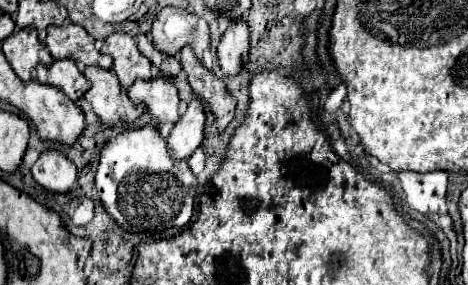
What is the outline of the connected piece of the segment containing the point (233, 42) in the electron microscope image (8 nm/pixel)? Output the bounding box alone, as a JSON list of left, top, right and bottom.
[218,18,250,76]

